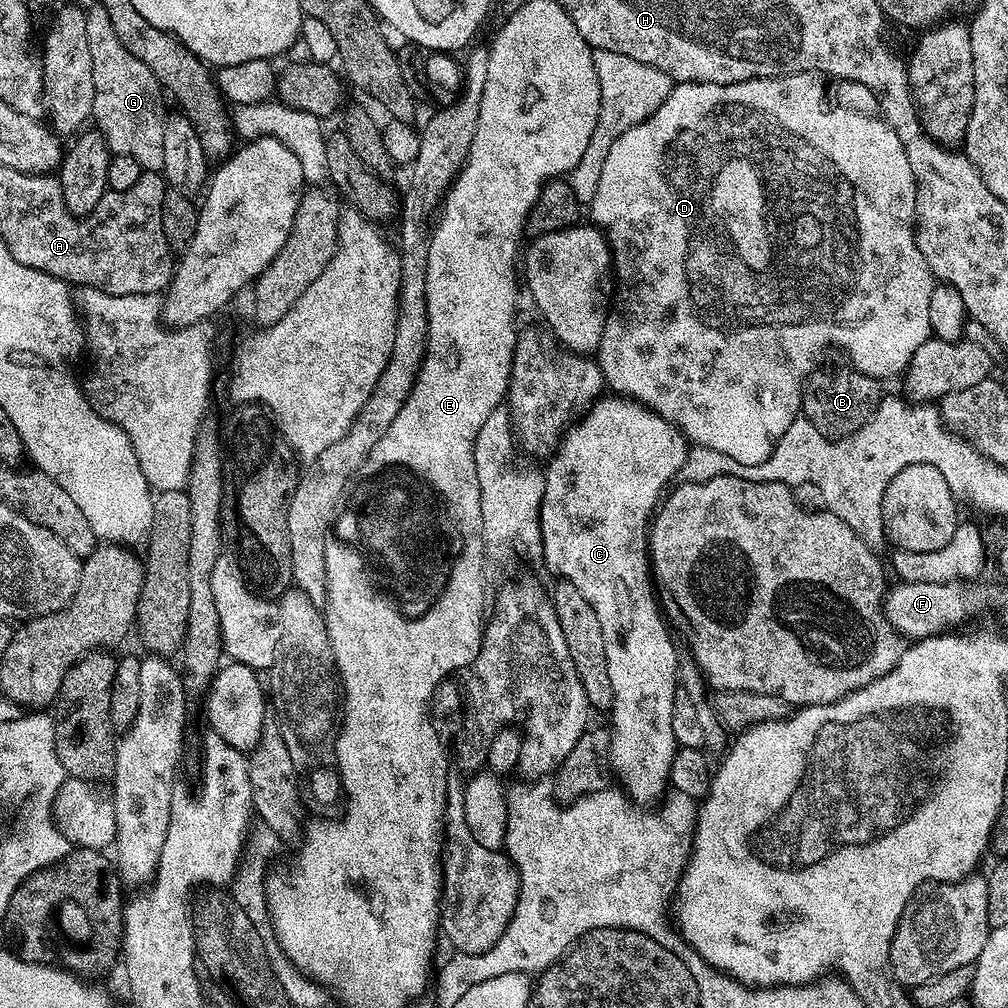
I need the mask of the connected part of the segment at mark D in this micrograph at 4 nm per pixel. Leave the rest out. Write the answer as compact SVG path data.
M789 72L787 76L761 76L758 80L747 80L737 84L682 84L677 83L672 92L638 126L630 126L626 134L622 134L610 146L610 154L606 154L606 162L602 162L602 178L598 178L598 194L594 194L594 202L590 205L591 223L604 233L608 240L608 246L612 249L612 266L614 269L614 295L608 310L606 326L602 330L598 359L600 369L604 375L605 385L613 393L637 400L645 404L651 412L656 412L662 418L671 420L679 428L680 432L693 445L710 450L718 450L718 454L726 454L726 458L734 458L734 462L743 464L757 464L762 462L769 454L777 440L790 428L790 422L794 422L801 415L802 401L804 399L804 382L812 375L816 359L824 352L827 344L837 344L848 355L847 363L855 371L873 376L878 382L884 382L887 376L899 377L912 360L914 350L922 346L933 335L930 324L930 296L934 287L934 277L930 266L926 266L926 258L922 258L922 250L918 250L918 242L914 231L916 218L916 179L910 170L910 161L906 158L906 150L902 150L902 142L898 142L898 134L879 115L867 116L864 112L855 112L852 108L839 108L828 101L828 92L824 89L825 81L815 72Z

